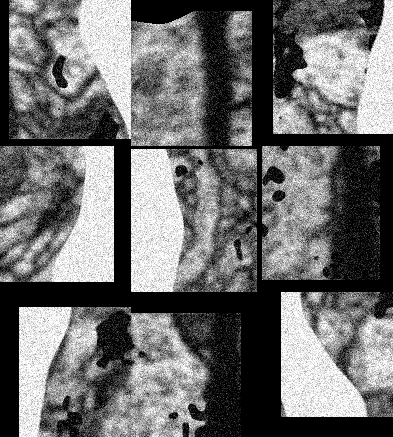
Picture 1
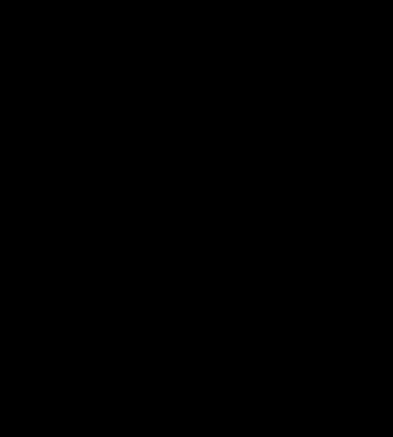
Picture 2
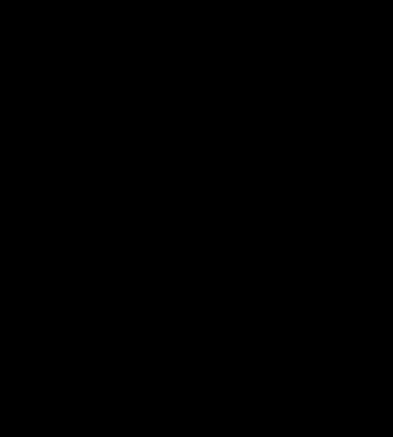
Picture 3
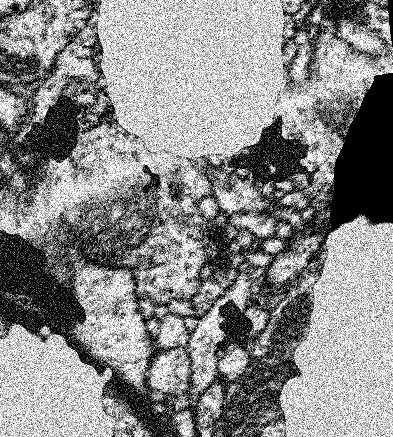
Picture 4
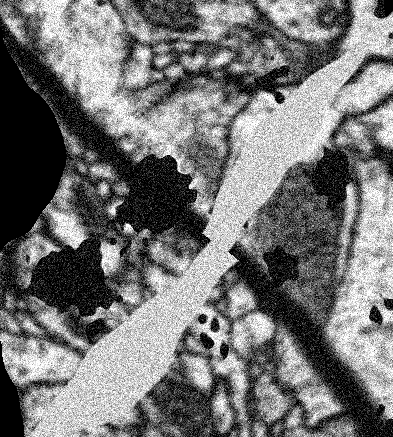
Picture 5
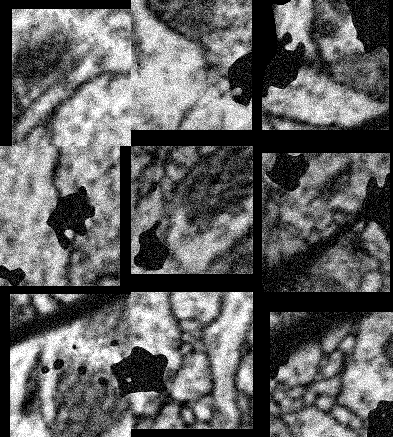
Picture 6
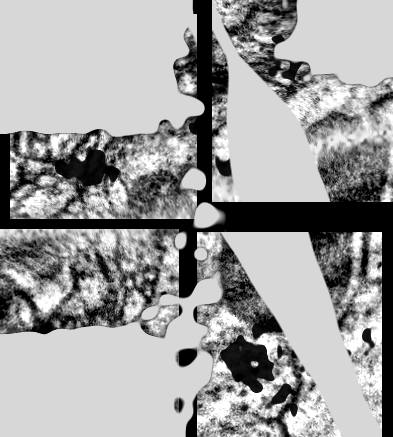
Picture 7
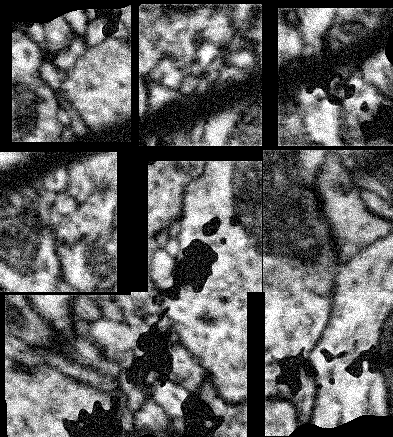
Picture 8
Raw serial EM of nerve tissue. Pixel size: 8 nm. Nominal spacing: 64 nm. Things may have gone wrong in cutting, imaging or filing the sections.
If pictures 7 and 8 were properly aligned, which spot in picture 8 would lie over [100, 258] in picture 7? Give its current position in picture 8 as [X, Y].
[87, 219]

